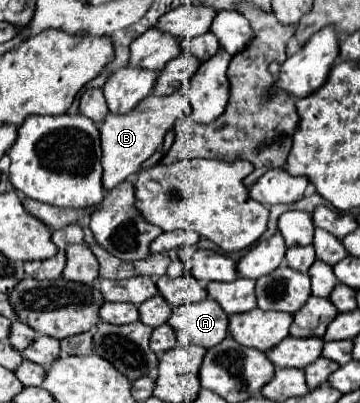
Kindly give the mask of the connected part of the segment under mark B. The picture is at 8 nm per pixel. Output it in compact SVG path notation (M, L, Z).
M174 92L162 98L156 94L150 94L128 114L108 114L100 128L104 188L112 190L120 182L136 174L142 162L148 160L158 150L158 146L164 142L164 136L168 130L174 128L174 122L188 114L190 114L190 102L182 92Z

